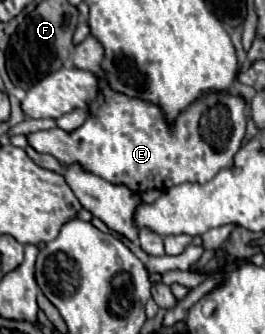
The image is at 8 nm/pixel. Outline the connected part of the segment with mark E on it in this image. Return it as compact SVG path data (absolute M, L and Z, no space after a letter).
M104 84L104 94L100 92L98 98L90 104L90 116L78 130L74 130L72 134L66 134L60 128L34 132L34 134L28 134L28 144L36 152L52 154L62 164L78 162L88 172L94 172L96 176L106 178L112 184L126 184L132 192L142 194L150 188L166 190L166 188L172 188L172 186L184 184L184 182L204 184L204 182L212 180L222 168L232 166L232 158L238 152L238 148L244 140L244 132L246 132L246 114L244 112L246 112L246 104L238 94L214 92L214 94L202 96L196 102L192 102L188 106L188 110L176 118L174 126L168 128L164 114L158 106L118 94Z

